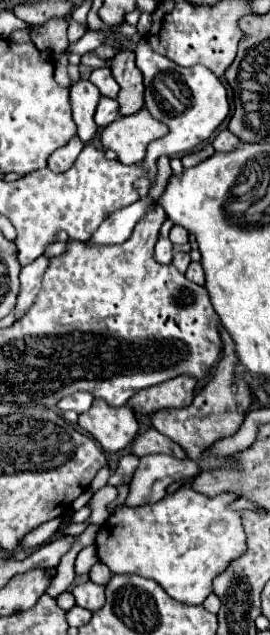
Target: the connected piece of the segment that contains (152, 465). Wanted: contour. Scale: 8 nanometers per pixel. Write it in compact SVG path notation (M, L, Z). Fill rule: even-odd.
M145 455L139 459L139 467L133 473L129 485L131 493L125 505L157 503L173 481L197 475L199 467L193 459L175 459L171 455Z

